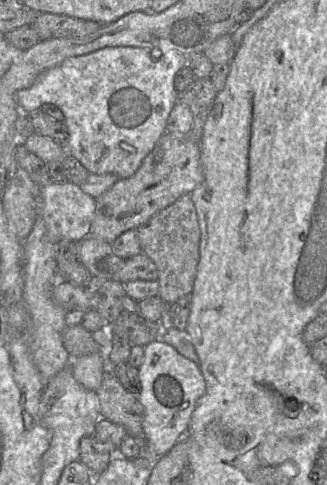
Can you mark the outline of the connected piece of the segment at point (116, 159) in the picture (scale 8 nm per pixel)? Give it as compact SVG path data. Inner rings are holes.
M130 46L105 47L86 55L71 57L42 73L28 88L16 93L22 113L30 115L44 104L58 106L68 129L67 151L90 174L112 173L129 178L140 167L166 130L169 114L180 95L174 87L175 74L188 66L188 56L174 49Z

